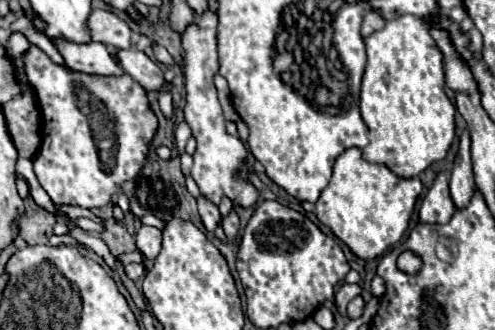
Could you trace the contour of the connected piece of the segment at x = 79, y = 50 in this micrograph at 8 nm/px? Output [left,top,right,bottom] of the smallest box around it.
[55,39,125,77]

